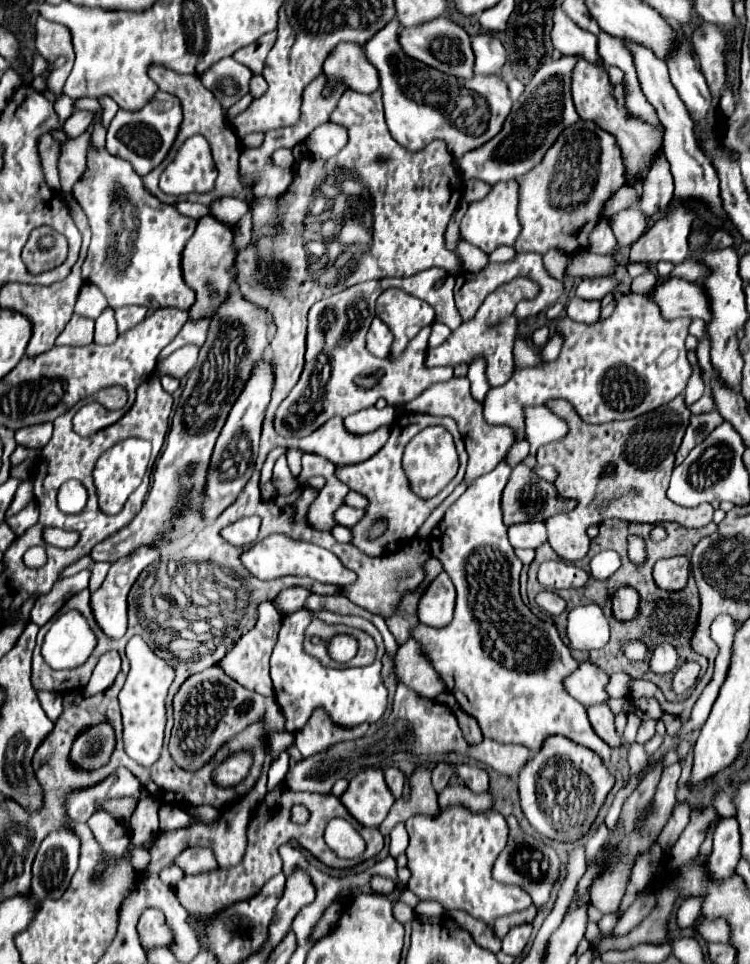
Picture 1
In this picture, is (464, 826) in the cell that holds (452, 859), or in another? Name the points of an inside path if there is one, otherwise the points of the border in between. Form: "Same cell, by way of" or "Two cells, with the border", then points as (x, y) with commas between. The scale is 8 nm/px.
Same cell, by way of (459, 843)

